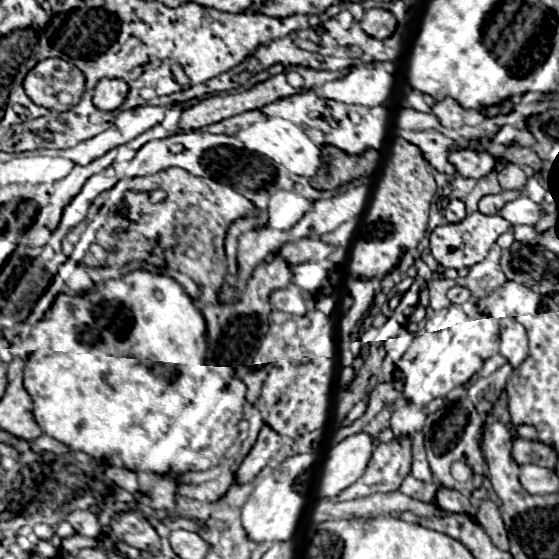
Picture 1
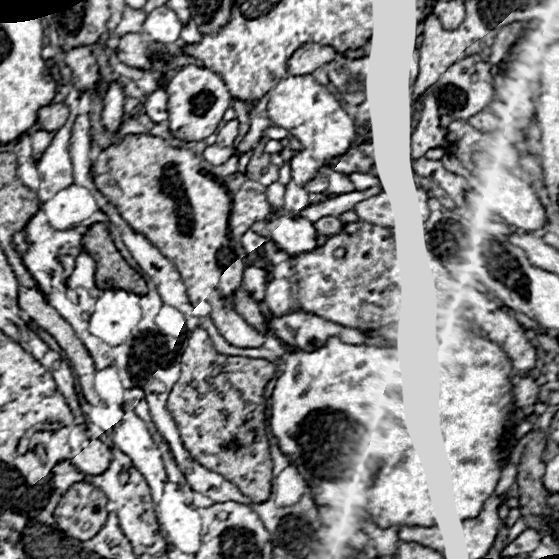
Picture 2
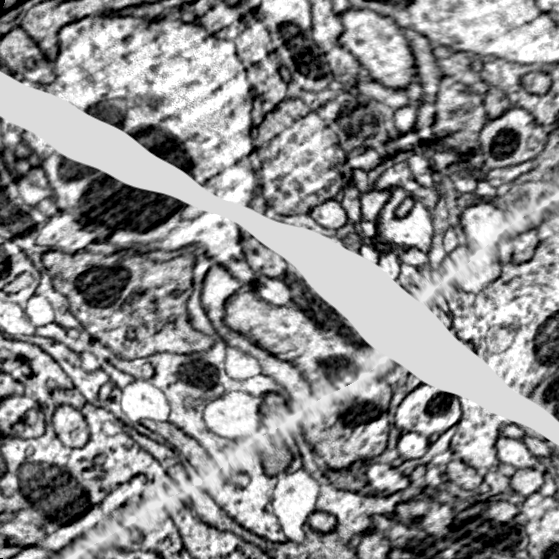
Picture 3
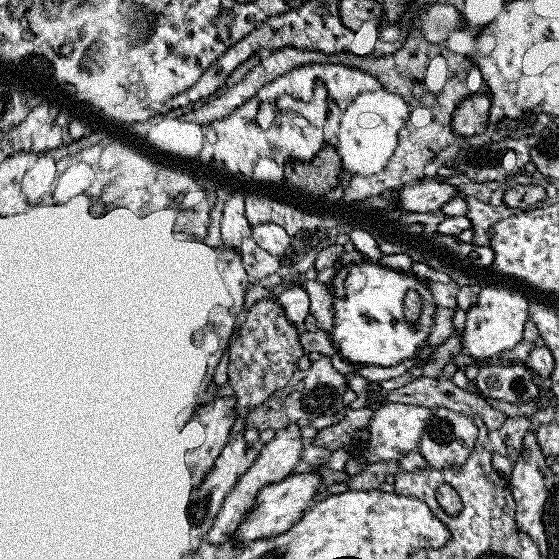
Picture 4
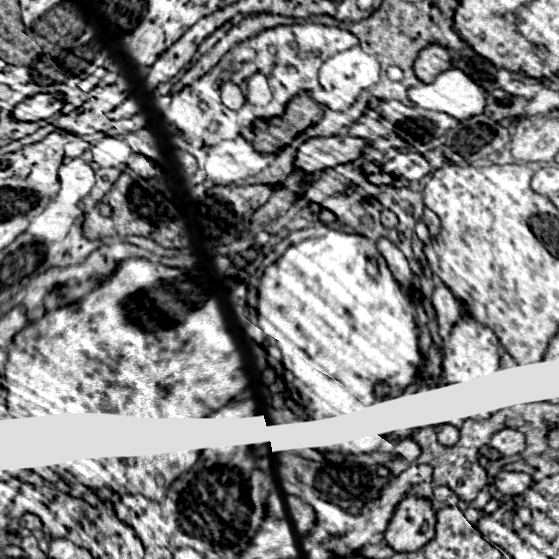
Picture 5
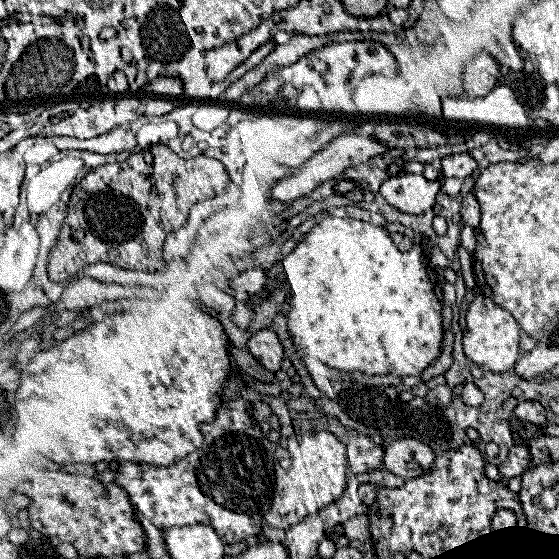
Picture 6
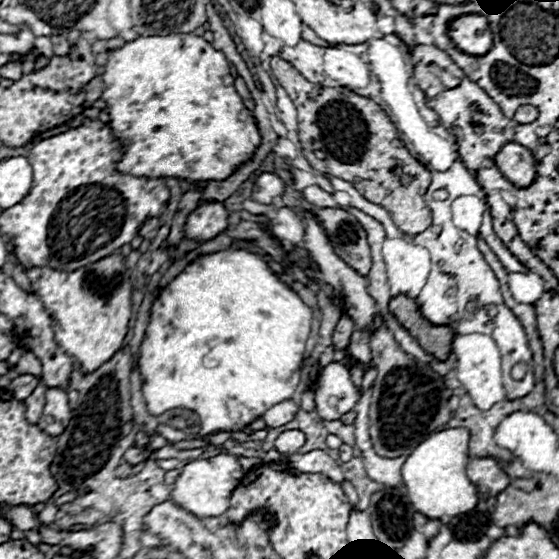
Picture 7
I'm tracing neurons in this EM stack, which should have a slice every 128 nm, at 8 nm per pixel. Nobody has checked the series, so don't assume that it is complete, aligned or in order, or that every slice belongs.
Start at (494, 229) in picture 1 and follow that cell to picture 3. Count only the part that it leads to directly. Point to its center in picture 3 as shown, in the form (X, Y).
(436, 406)

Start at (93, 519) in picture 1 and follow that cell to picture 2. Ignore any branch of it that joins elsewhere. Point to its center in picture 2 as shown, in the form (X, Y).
(555, 477)

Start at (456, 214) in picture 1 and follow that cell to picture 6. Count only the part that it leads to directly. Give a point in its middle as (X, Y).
(462, 166)

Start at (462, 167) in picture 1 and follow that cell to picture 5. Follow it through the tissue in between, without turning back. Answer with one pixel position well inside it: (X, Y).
(319, 154)

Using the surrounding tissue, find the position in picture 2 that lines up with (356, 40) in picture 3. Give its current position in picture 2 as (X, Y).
(529, 226)

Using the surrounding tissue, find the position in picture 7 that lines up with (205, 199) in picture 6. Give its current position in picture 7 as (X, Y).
(386, 218)

